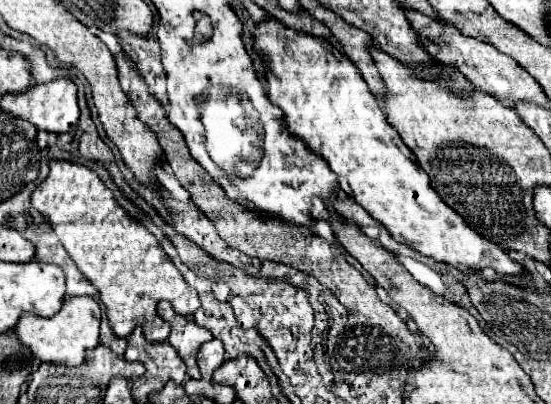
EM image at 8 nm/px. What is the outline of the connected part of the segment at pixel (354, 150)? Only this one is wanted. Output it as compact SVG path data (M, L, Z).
M269 19L257 25L255 35L255 49L261 49L265 63L267 63L267 95L273 105L277 105L283 111L283 123L287 131L305 141L307 149L313 151L315 155L321 155L327 165L343 177L351 191L353 199L373 217L377 219L389 235L415 249L417 253L425 257L433 257L439 263L447 263L451 267L467 267L473 271L491 267L497 275L517 275L523 277L527 275L527 269L513 261L507 251L503 251L499 245L491 243L489 239L481 237L477 231L473 231L459 213L455 213L443 199L441 195L431 187L431 181L427 173L417 165L413 159L413 151L401 141L397 131L389 125L385 113L381 111L377 99L369 91L367 83L363 81L361 73L357 67L351 63L351 59L333 43L325 39L317 39L307 33L291 31L283 23Z

